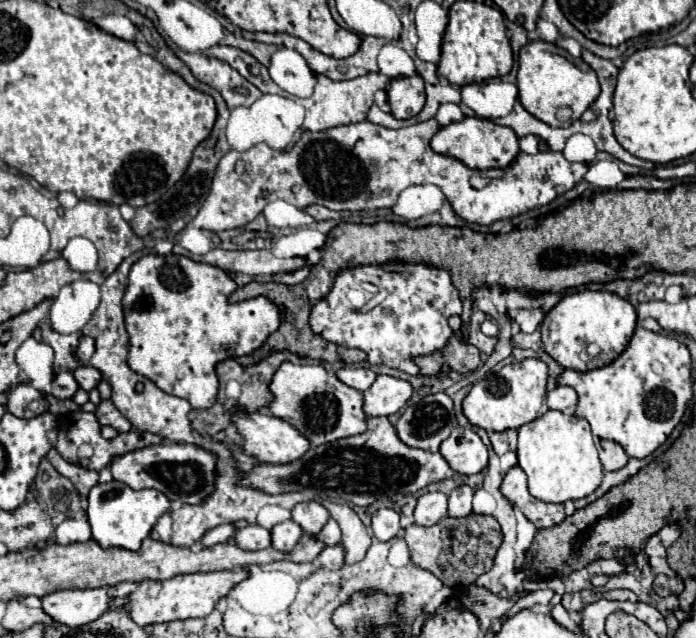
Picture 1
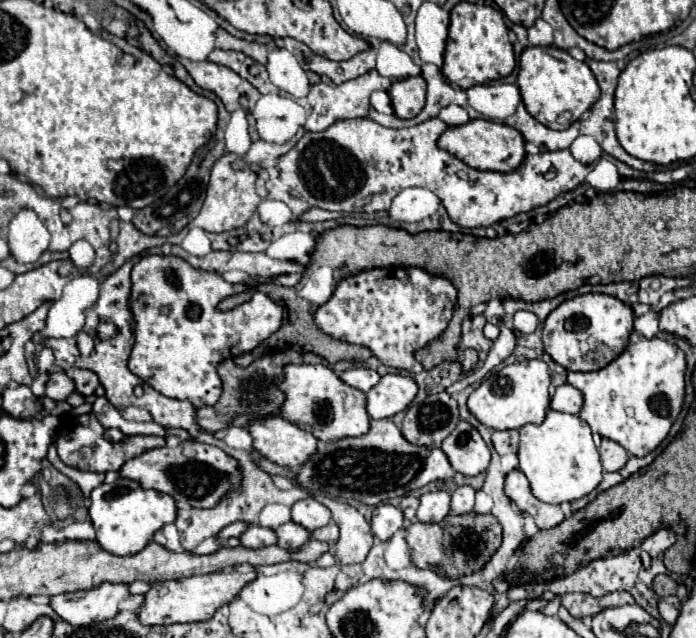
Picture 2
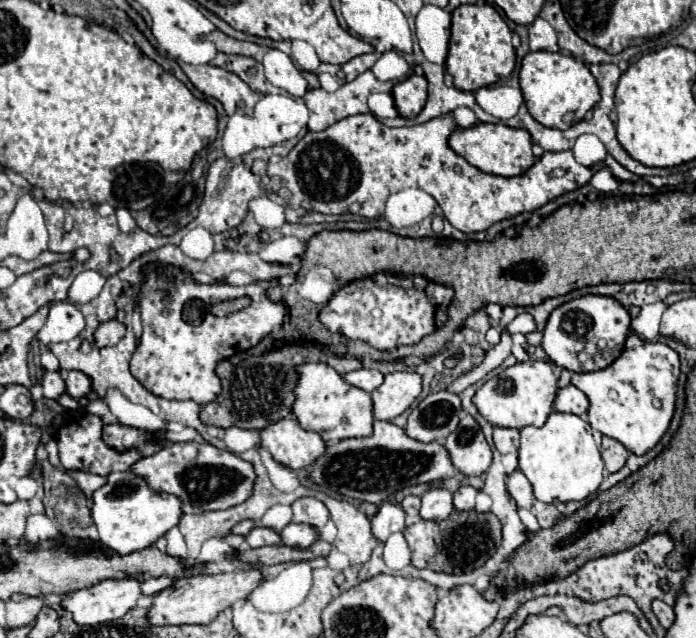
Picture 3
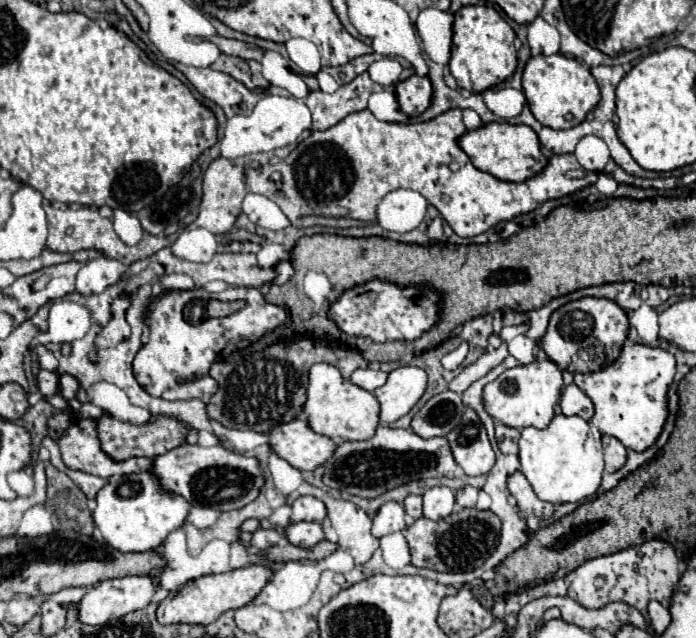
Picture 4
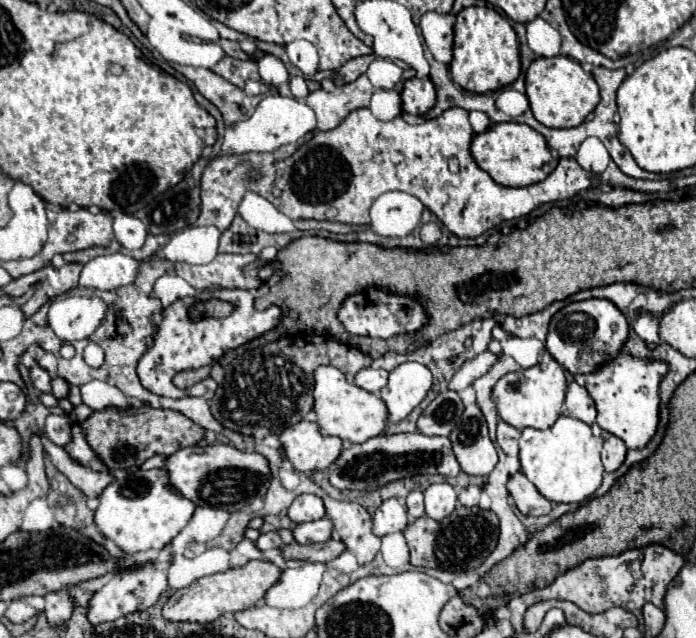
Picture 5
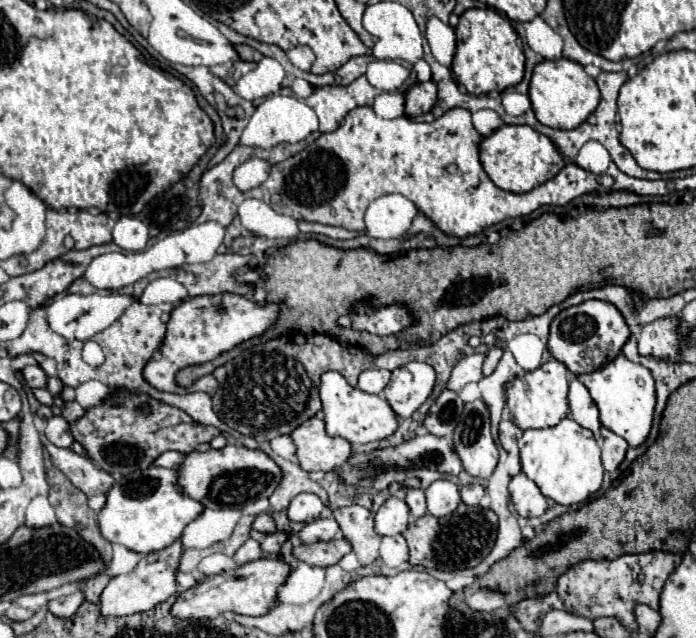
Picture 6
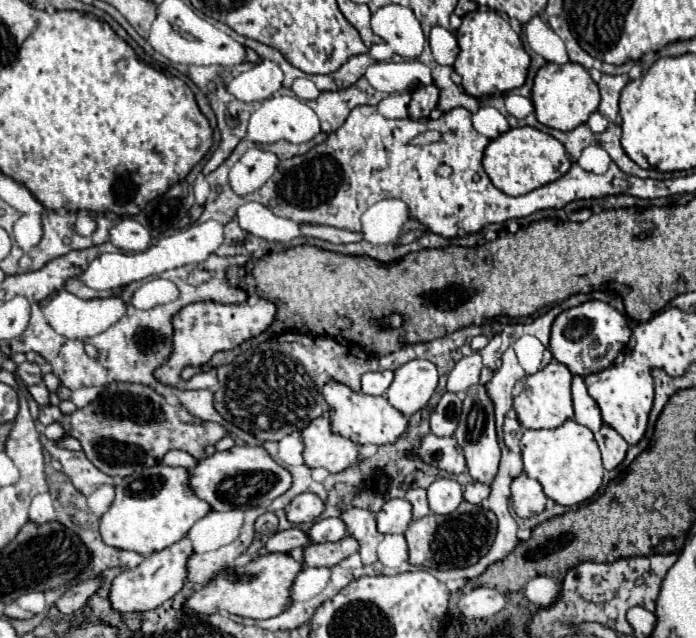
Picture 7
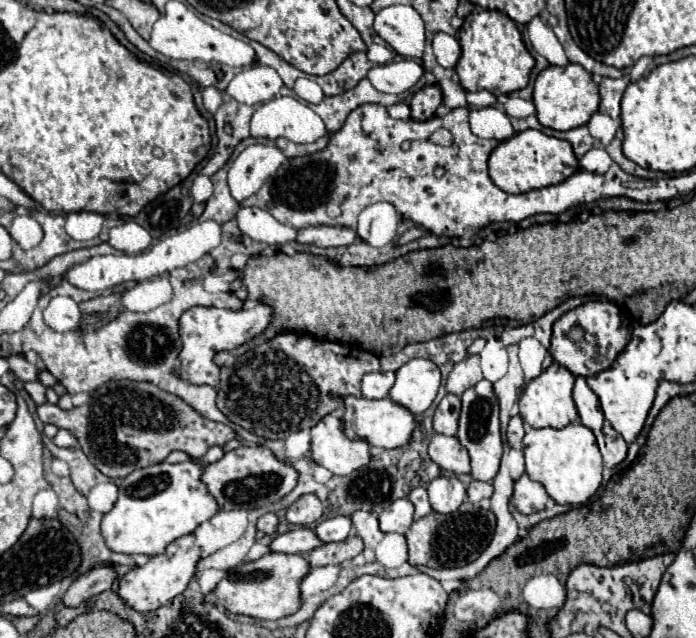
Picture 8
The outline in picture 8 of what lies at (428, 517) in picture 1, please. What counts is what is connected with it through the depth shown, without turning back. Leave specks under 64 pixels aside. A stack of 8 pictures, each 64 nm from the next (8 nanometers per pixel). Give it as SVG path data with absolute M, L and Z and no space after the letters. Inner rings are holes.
M440 476L430 482L428 496L434 512L450 514L466 500L466 486L456 476Z

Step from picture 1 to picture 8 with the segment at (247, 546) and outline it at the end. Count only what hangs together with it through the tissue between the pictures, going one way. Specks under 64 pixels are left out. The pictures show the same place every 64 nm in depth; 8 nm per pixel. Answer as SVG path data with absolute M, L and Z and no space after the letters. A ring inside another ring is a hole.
M296 528L290 530L282 536L276 536L274 542L270 544L270 548L274 552L284 552L284 554L308 554L316 548L320 548L324 542L316 536L316 532L312 528Z

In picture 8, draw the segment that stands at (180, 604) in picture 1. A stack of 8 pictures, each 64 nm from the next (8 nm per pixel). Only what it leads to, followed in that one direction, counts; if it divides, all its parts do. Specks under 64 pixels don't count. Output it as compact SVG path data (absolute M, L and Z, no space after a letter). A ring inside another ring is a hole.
M270 552L256 562L246 562L234 572L228 572L214 592L206 594L206 600L234 614L246 614L260 620L278 620L300 610L300 584L308 572L310 564L300 554Z

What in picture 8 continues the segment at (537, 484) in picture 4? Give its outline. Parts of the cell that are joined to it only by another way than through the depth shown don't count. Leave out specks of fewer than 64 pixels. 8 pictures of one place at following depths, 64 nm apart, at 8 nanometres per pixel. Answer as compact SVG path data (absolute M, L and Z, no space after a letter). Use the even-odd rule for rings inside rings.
M568 424L562 430L556 428L530 428L524 436L526 474L540 482L548 496L558 504L580 506L596 494L602 482L602 456L594 434L582 424Z

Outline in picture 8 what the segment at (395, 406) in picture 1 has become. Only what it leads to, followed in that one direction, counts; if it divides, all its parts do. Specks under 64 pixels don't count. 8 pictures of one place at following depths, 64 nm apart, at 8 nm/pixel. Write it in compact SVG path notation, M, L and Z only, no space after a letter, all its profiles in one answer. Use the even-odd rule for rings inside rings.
M414 358L396 372L390 398L414 414L426 412L440 388L442 376L438 366L426 358Z

